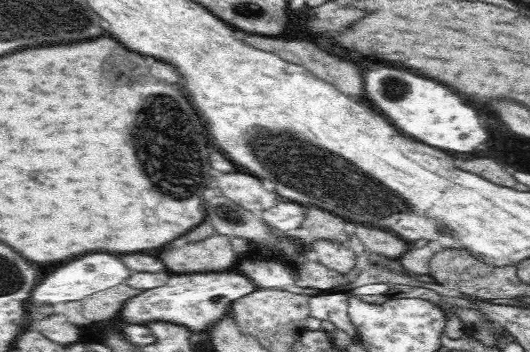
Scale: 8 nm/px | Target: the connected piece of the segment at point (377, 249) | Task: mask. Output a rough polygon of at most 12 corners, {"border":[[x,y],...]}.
{"border":[[358,225],[354,234],[370,251],[398,260],[411,247],[396,233]]}

